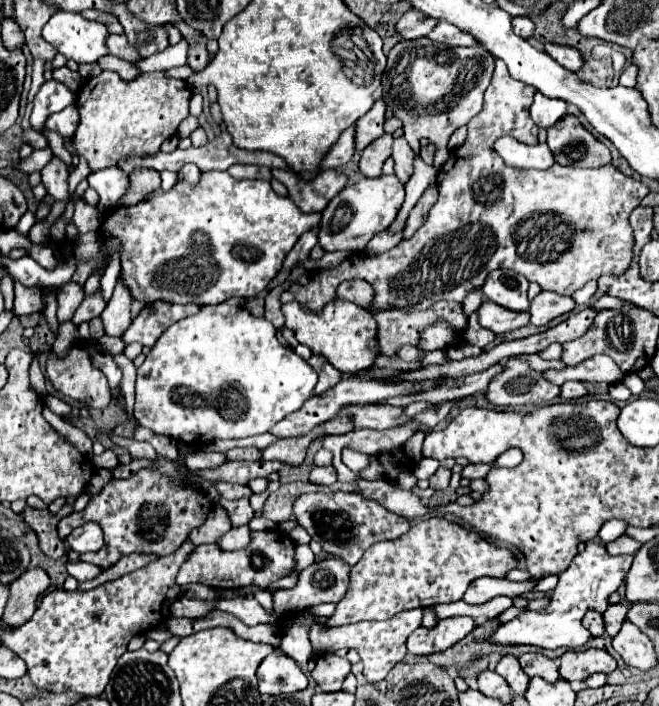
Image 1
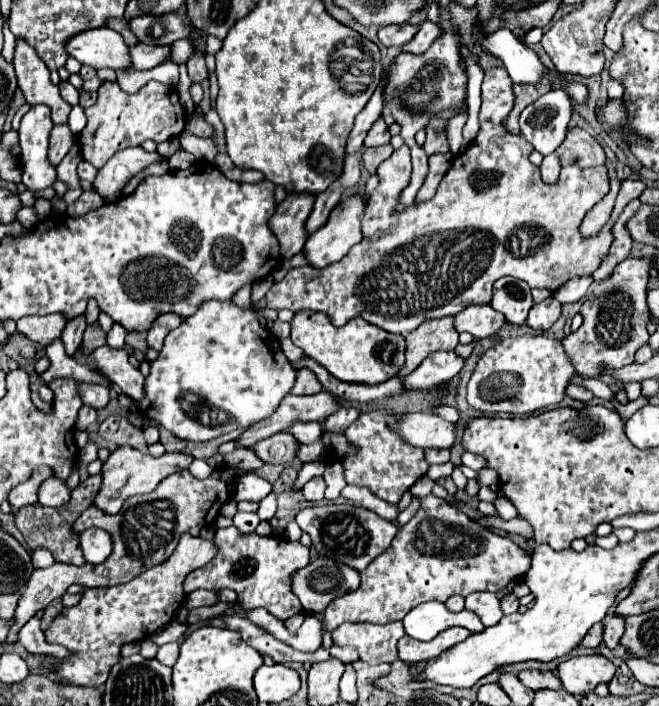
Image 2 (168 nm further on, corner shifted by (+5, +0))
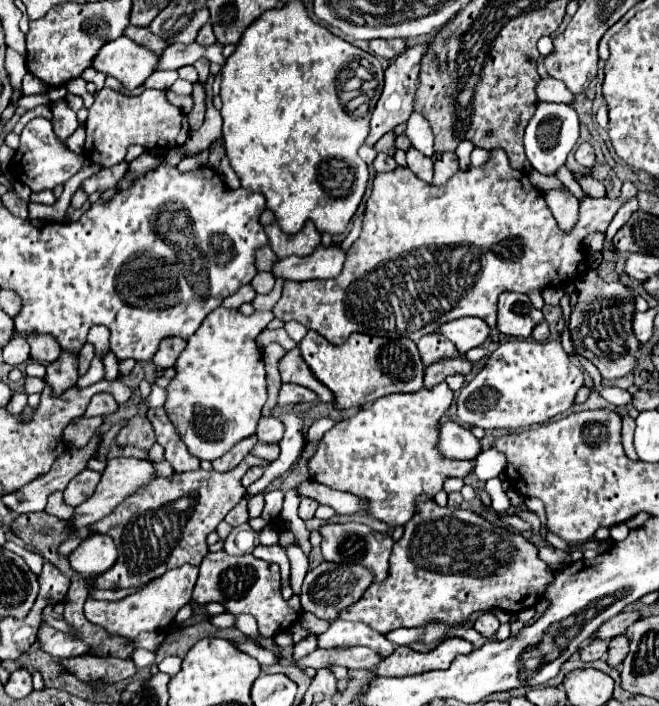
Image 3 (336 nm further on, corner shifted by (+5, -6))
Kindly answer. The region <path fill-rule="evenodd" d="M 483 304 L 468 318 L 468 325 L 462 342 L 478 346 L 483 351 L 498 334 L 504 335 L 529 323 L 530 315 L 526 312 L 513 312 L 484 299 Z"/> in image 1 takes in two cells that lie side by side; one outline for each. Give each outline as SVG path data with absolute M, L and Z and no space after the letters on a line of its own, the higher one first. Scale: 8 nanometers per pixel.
M484 299L482 303L476 310L479 325L495 335L504 335L530 324L528 311L513 312L488 299Z
M474 311L468 318L468 325L464 332L464 339L462 342L469 343L472 346L478 346L478 348L481 348L483 351L495 340L495 336L495 333L479 325L476 311Z

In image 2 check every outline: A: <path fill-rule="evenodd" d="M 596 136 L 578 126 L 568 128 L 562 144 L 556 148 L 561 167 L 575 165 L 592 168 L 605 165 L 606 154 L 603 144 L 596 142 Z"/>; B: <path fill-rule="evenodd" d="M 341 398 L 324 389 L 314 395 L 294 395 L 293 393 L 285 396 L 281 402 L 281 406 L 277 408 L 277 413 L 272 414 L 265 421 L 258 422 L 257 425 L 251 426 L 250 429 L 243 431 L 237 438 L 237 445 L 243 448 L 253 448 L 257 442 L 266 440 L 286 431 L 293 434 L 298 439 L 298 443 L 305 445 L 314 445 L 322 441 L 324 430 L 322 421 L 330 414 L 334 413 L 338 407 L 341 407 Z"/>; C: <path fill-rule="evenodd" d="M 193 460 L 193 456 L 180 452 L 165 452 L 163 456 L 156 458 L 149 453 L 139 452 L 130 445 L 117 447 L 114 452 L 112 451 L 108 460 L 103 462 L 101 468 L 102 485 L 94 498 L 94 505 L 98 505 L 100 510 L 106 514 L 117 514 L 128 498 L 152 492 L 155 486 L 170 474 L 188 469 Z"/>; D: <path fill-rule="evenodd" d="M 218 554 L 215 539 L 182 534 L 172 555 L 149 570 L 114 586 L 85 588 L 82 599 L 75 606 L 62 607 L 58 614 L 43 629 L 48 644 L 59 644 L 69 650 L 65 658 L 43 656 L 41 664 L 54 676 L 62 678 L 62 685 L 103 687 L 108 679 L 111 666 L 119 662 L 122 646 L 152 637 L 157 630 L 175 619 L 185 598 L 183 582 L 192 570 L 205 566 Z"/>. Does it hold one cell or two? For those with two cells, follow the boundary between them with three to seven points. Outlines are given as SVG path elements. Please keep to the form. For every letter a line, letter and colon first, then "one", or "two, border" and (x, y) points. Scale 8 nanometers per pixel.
A: one
B: two, border (321, 423), (317, 421), (305, 422), (296, 420), (285, 430)
C: one
D: one

